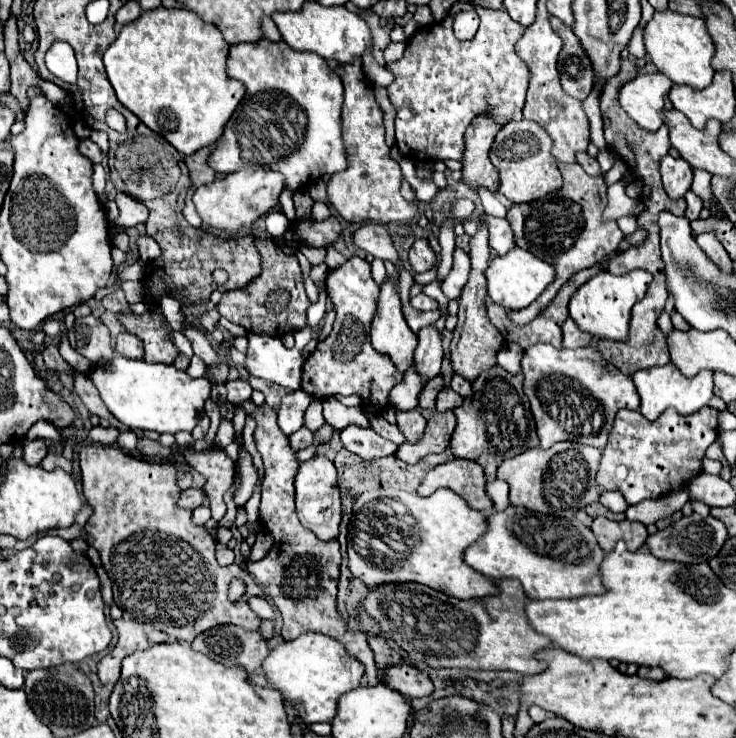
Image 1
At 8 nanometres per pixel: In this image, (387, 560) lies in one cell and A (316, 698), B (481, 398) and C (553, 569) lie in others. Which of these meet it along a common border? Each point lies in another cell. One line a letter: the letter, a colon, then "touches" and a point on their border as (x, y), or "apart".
A: apart
B: apart
C: touches (469, 545)

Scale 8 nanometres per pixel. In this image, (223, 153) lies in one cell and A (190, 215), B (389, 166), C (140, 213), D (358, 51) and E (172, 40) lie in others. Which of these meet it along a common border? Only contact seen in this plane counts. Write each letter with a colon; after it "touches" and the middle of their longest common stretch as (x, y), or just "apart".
A: apart
B: touches (341, 124)
C: apart
D: touches (303, 50)
E: touches (241, 98)

